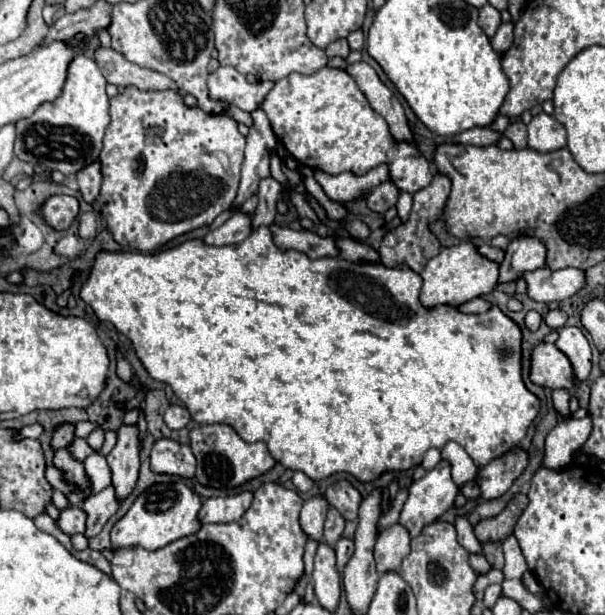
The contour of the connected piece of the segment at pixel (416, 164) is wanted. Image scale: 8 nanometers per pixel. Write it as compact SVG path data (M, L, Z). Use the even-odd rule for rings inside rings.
M326 66L310 76L292 72L276 82L262 106L276 138L296 162L308 168L324 170L328 174L366 174L378 164L388 164L390 180L398 190L410 194L426 188L433 179L430 164L420 150L392 138L386 120L370 108L352 76L344 70Z

